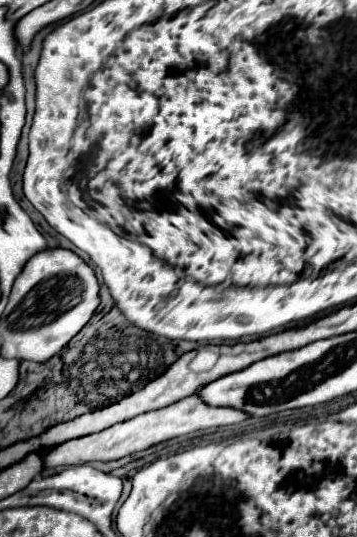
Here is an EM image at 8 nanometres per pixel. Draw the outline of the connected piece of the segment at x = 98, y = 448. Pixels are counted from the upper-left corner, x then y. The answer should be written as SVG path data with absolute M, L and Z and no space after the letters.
M192 395L192 397L186 397L186 399L172 403L168 407L136 415L134 419L128 419L124 423L116 423L100 433L92 433L86 437L78 437L78 439L70 439L66 443L60 443L58 447L52 447L48 453L44 453L44 469L84 465L84 463L92 463L92 461L114 461L114 459L122 459L122 457L130 455L130 453L144 451L152 445L158 445L162 441L174 439L174 437L182 437L182 435L210 429L210 427L234 425L234 423L240 423L244 419L248 419L248 415L244 415L242 411L230 411L224 407L204 407L204 403L200 403L196 399L196 395Z

